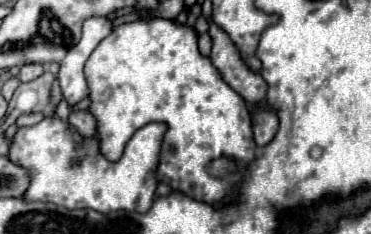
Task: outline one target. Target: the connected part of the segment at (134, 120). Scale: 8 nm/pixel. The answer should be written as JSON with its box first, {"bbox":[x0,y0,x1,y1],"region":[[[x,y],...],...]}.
{"bbox":[84,17,256,203],"region":[[[164,17],[122,23],[114,27],[114,31],[106,39],[100,41],[100,45],[90,55],[84,73],[90,89],[88,113],[96,119],[94,139],[98,141],[100,153],[112,163],[122,157],[126,143],[140,127],[148,123],[164,123],[166,133],[162,137],[160,161],[156,169],[158,181],[166,181],[166,185],[170,185],[172,189],[188,193],[198,201],[216,203],[240,181],[240,173],[232,171],[230,175],[218,179],[208,173],[206,165],[222,155],[234,157],[242,165],[248,165],[256,157],[256,143],[252,137],[252,121],[246,101],[222,79],[210,57],[204,57],[200,53],[198,33],[190,25],[182,25],[174,19]]]}

